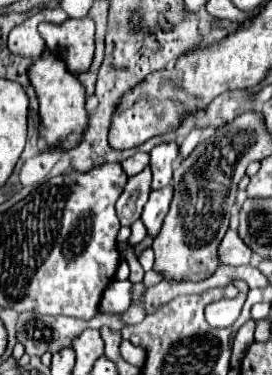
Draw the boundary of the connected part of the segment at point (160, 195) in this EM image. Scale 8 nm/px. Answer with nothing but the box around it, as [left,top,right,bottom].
[141,185,173,237]

